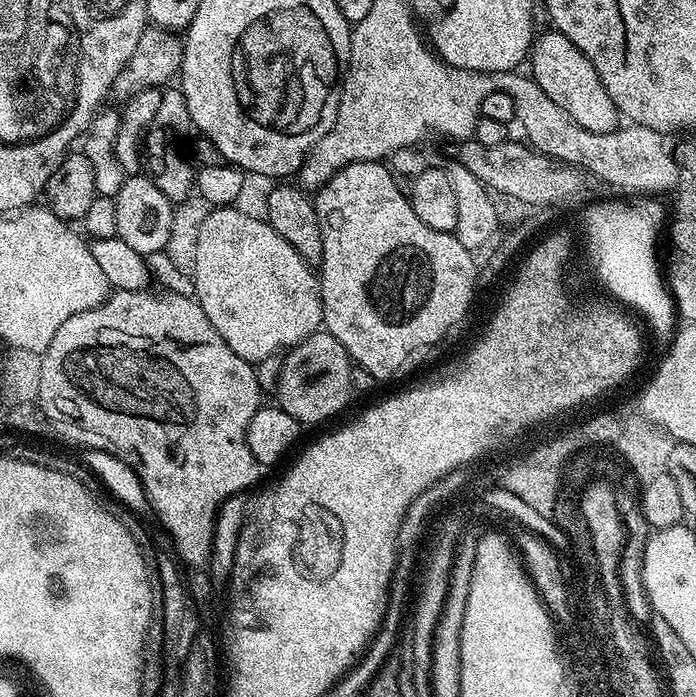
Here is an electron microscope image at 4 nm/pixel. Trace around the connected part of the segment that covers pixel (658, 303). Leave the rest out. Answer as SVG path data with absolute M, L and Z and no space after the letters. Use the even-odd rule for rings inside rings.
M636 194L624 200L616 196L612 200L600 200L586 205L580 216L580 232L584 242L584 254L589 268L592 270L597 282L609 293L615 301L632 309L635 313L642 314L650 320L647 327L657 332L666 332L670 336L677 330L678 315L674 299L667 287L662 264L656 256L657 240L664 226L667 225L666 206L663 199L649 194Z

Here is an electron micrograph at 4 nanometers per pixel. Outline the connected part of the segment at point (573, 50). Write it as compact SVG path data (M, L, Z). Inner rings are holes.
M547 30L535 37L530 49L530 75L538 82L542 90L546 90L547 96L566 114L578 122L578 126L584 127L588 131L610 132L617 129L622 117L617 112L610 94L606 94L606 86L602 86L602 78L598 78L598 70L590 66L590 58L566 38L566 34L555 30Z

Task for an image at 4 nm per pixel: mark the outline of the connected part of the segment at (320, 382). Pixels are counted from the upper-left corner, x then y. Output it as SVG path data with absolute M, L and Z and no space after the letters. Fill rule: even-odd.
M326 330L310 334L283 357L284 365L277 380L275 403L301 426L320 424L336 416L348 404L354 393L352 370L354 361L348 351Z

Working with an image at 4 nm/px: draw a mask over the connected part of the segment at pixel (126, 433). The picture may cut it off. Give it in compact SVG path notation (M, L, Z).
M116 290L98 307L66 318L66 322L58 326L58 334L54 334L50 346L40 356L41 368L36 400L39 411L44 412L45 418L53 425L59 426L65 421L72 422L77 426L77 433L88 438L97 436L100 439L98 444L101 449L107 449L122 462L128 463L141 480L151 510L153 508L156 511L161 526L172 535L172 544L177 552L175 555L188 564L204 566L212 559L212 539L220 505L227 502L231 496L241 495L245 491L243 488L250 487L262 472L262 465L256 461L254 454L250 454L250 446L246 442L246 430L250 424L250 418L254 418L254 414L262 406L260 377L257 369L249 361L238 358L238 354L234 354L234 350L230 350L230 346L222 342L218 330L210 326L210 318L206 318L206 310L202 310L202 306L191 295L179 296L176 292L150 291Z

